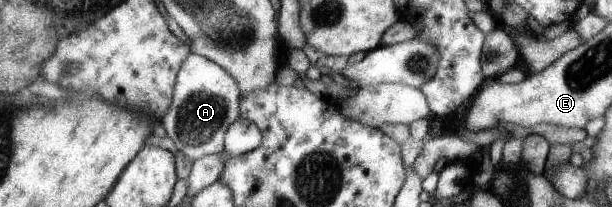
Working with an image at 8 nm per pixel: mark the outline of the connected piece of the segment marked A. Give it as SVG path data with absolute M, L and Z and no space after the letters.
M190 53L175 81L171 106L162 118L167 137L172 139L178 151L194 161L220 153L225 148L225 134L229 126L242 114L241 95L237 79L225 67L202 55Z

